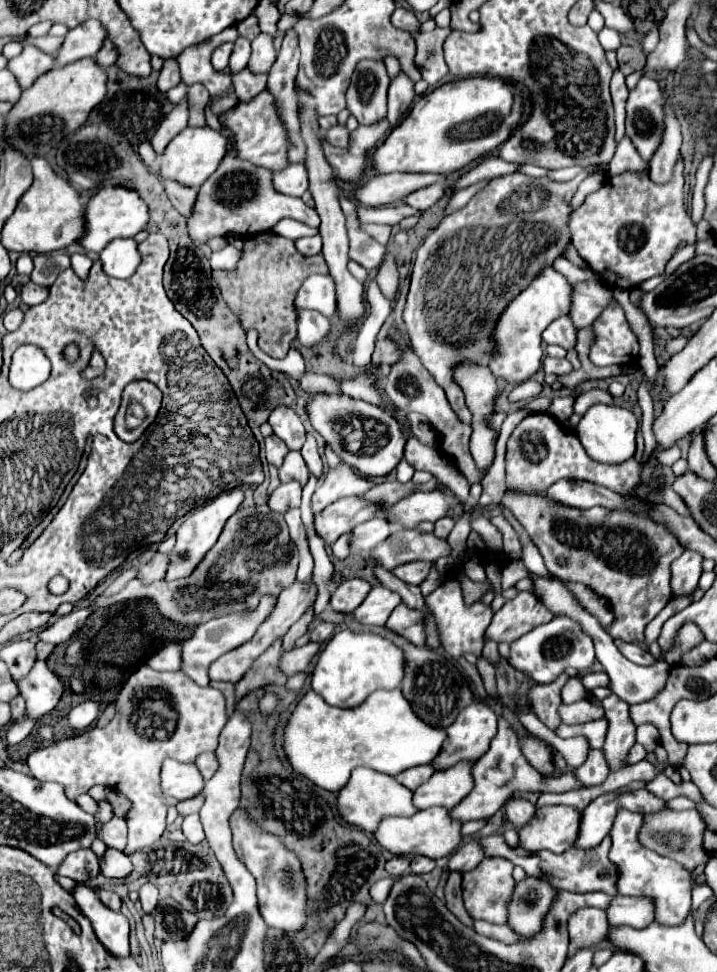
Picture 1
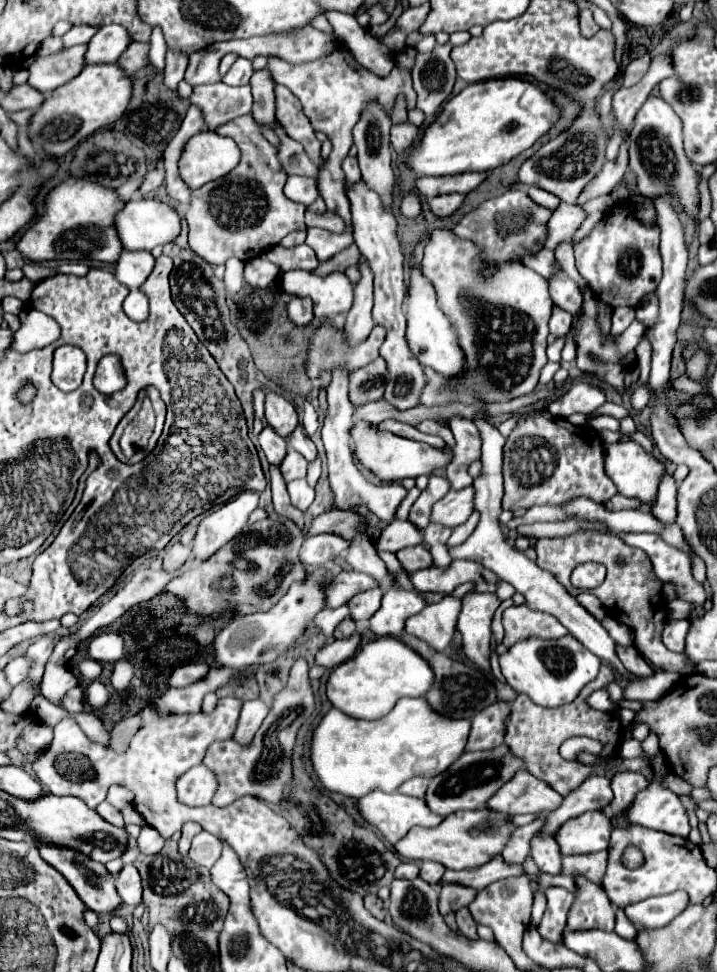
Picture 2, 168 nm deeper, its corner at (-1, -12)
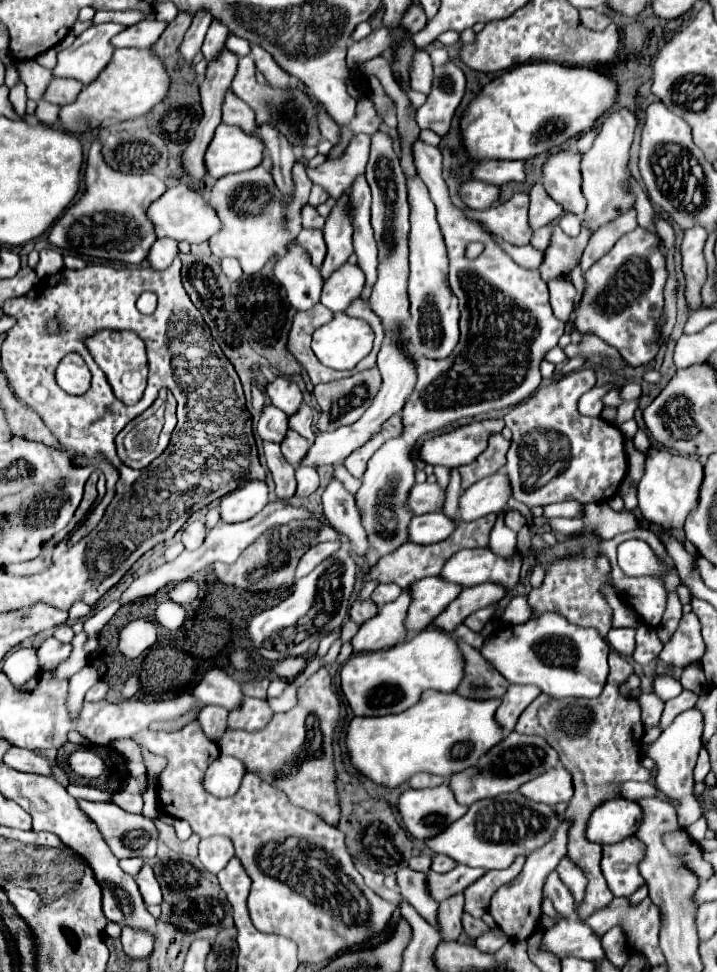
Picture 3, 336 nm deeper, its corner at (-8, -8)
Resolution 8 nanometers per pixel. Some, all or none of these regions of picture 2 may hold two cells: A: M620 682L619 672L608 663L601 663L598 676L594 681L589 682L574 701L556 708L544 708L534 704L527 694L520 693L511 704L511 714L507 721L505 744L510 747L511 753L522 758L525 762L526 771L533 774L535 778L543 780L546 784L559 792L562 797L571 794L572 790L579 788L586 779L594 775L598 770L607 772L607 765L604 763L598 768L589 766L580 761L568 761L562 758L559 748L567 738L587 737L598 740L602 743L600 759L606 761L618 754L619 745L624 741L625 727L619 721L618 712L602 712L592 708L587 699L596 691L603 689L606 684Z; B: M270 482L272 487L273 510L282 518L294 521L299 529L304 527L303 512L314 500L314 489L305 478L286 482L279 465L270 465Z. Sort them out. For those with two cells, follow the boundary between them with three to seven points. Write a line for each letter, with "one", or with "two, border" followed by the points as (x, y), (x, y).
A: one
B: two, border (287, 483), (286, 488), (290, 502), (301, 511)

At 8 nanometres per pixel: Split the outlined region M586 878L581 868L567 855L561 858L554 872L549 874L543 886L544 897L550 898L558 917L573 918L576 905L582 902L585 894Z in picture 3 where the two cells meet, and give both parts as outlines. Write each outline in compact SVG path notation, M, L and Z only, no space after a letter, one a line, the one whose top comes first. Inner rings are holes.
M566 855L561 858L554 872L559 875L565 886L573 893L575 905L579 905L584 897L586 887L586 878L582 874L581 868L578 868Z
M551 872L543 886L544 897L550 898L558 917L562 919L573 918L576 913L575 897L571 890L565 886L556 872Z

